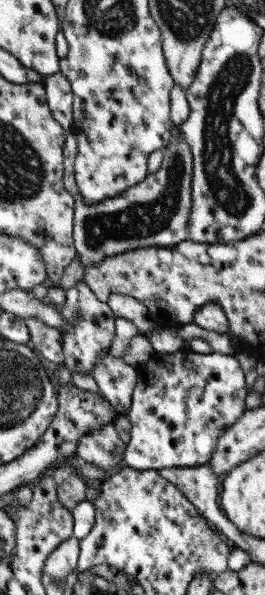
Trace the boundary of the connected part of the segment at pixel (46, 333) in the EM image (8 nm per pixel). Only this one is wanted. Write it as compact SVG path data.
M27 317L25 322L29 333L28 345L32 351L52 364L62 364L62 339L59 331L42 324L33 317Z

